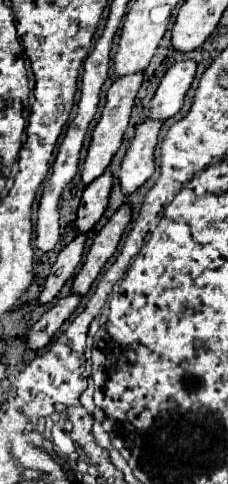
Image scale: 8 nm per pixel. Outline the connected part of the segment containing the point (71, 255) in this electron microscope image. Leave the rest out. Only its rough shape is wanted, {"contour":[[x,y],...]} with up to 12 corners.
{"contour":[[86,233],[58,255],[44,281],[40,303],[50,303],[82,259]]}

